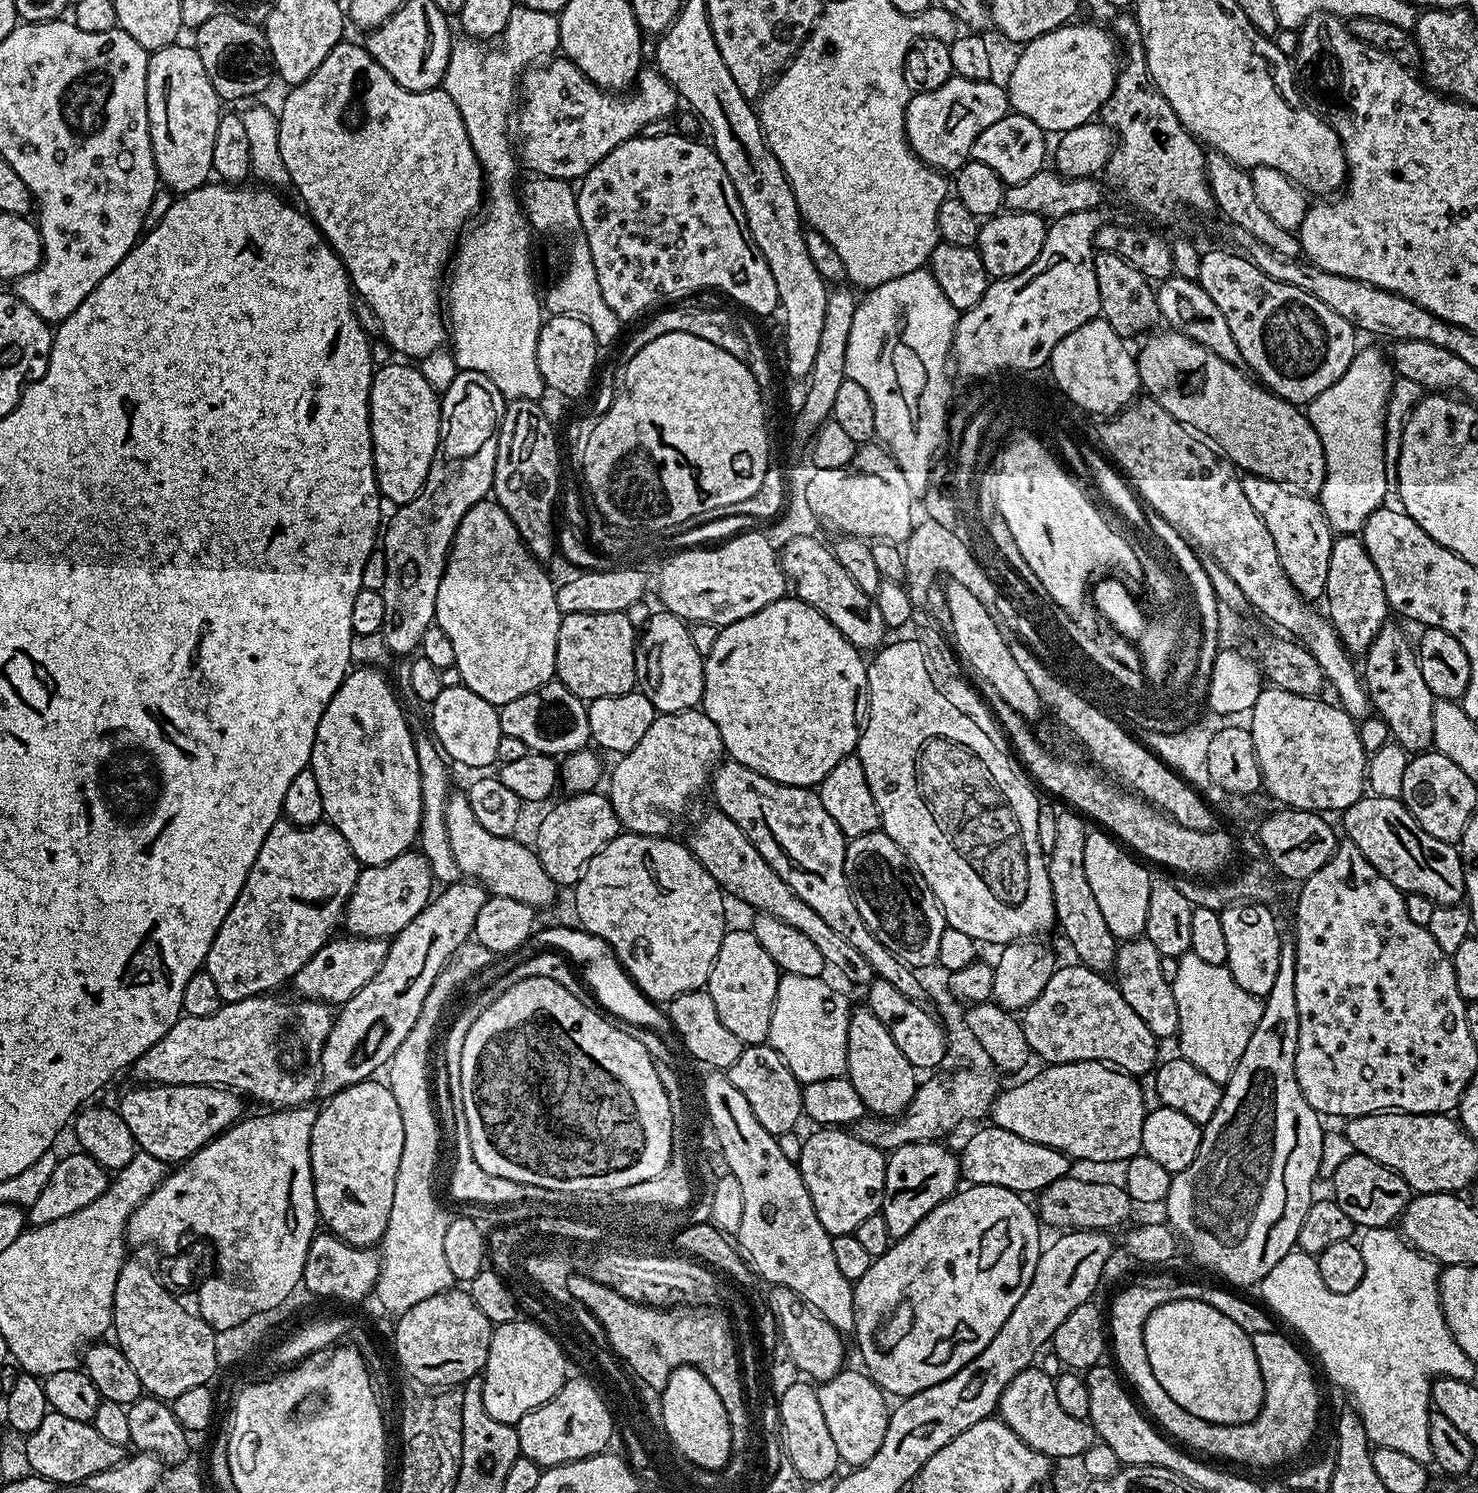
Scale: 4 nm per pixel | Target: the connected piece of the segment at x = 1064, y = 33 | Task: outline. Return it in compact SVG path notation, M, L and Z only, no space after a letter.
M1069 22L1023 45L1006 83L1009 107L1038 123L1048 134L1059 134L1089 123L1099 113L1116 85L1118 46L1112 34L1105 27L1102 29L1092 24L1076 23Z

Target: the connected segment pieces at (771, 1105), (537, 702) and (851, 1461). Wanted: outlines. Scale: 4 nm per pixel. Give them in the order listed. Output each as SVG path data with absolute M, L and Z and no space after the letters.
M750 1044L744 1047L742 1054L738 1054L738 1062L726 1069L728 1080L741 1092L742 1098L746 1098L750 1110L754 1110L754 1118L758 1118L762 1130L766 1130L771 1136L778 1137L793 1131L795 1125L804 1116L802 1106L802 1085L799 1080L790 1074L790 1066L774 1050L772 1045Z
M562 683L543 684L538 690L530 690L530 694L522 694L522 698L514 698L514 702L499 705L498 709L503 735L520 739L530 752L563 758L589 747L592 735L588 705Z
M841 1370L838 1375L823 1381L816 1393L822 1406L822 1414L826 1414L830 1438L834 1438L834 1446L838 1446L841 1461L848 1466L859 1466L870 1462L870 1458L878 1454L878 1446L882 1446L882 1438L886 1438L890 1404L884 1401L884 1389L872 1381L867 1371L848 1371Z

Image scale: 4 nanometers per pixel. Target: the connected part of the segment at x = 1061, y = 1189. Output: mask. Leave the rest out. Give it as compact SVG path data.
M1075 1174L1064 1176L1058 1182L1039 1193L1040 1208L1038 1204L1038 1216L1045 1225L1056 1230L1113 1230L1119 1224L1124 1224L1132 1216L1134 1205L1130 1194L1119 1183L1107 1184L1104 1180L1079 1180Z

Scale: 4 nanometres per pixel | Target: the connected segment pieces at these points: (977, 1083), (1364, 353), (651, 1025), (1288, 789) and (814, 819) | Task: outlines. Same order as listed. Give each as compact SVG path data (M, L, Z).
M960 1068L949 1076L929 1075L932 1077L917 1087L910 1106L906 1106L904 1112L899 1112L897 1116L866 1114L850 1125L851 1134L858 1138L858 1142L866 1142L866 1146L874 1146L885 1154L918 1142L939 1141L944 1138L940 1136L954 1131L963 1120L976 1120L979 1116L989 1115L998 1095L998 1087L995 1078L991 1076L993 1073L988 1072L979 1072L976 1068Z
M1361 347L1346 374L1322 394L1308 401L1306 415L1318 430L1326 454L1326 478L1318 499L1333 533L1363 533L1374 510L1385 507L1390 492L1390 460L1384 457L1384 411L1392 392L1392 365L1376 348Z
M573 927L574 929L542 928L533 931L530 939L522 946L518 946L518 950L514 950L510 954L513 961L519 962L532 959L541 952L559 950L573 965L584 964L582 980L590 989L595 1003L605 1013L611 1014L617 1021L625 1020L631 1024L640 1024L643 1028L656 1032L662 1038L662 1042L667 1048L676 1050L681 1047L680 1038L677 1036L672 1023L669 1022L667 1015L661 1009L659 1012L656 1009L659 1007L632 983L632 977L620 967L620 961L616 959L616 953L609 948L606 941L592 936L586 931L577 930L575 927Z
M1266 686L1261 689L1249 715L1248 729L1254 738L1255 753L1258 754L1259 768L1263 774L1263 787L1283 807L1321 814L1336 810L1343 812L1365 793L1368 752L1361 731L1359 734L1359 727L1348 712L1335 703L1332 705L1323 700Z
M731 758L716 765L710 781L710 796L716 799L715 807L724 812L750 838L754 850L770 862L770 866L831 928L842 934L850 946L854 946L870 962L873 973L879 979L890 982L898 994L917 1002L923 1001L924 984L919 980L917 969L911 968L902 958L890 954L878 938L862 922L858 906L854 906L854 894L848 885L844 869L846 838L838 830L838 822L830 818L826 806L822 806L819 791L779 784L754 770L742 766L742 762Z

